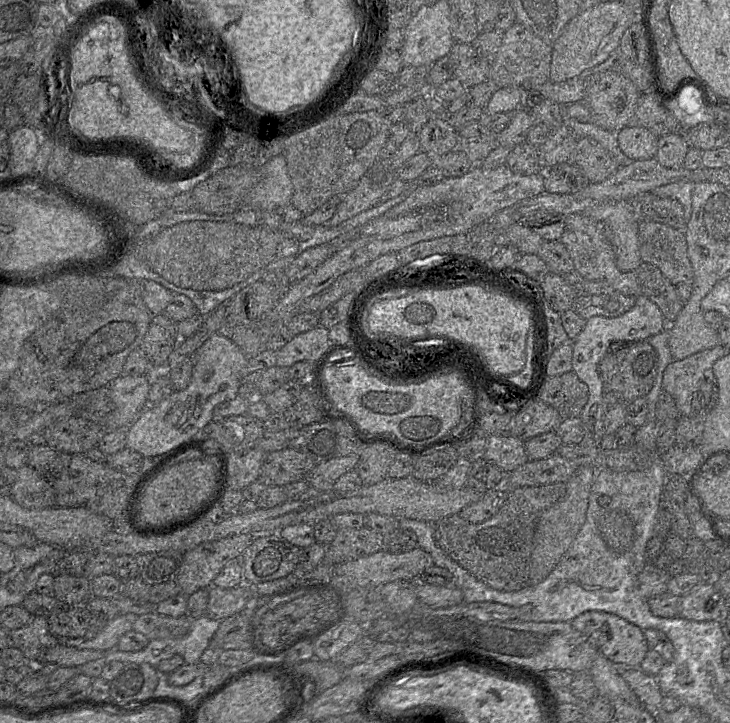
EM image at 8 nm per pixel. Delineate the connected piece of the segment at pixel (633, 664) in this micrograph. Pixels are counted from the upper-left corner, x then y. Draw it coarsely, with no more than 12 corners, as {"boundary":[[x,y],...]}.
{"boundary":[[587,611],[570,624],[618,668],[639,668],[643,630]]}

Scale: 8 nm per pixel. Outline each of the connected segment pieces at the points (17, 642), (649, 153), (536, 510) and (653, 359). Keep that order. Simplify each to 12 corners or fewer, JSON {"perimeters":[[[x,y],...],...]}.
{"perimeters":[[[48,620],[31,622],[11,632],[11,645],[25,661],[43,663],[44,653],[60,640]],[[640,126],[616,133],[630,162],[656,158],[659,137]],[[566,483],[511,488],[473,524],[442,518],[436,543],[502,592],[529,586],[537,521]],[[648,341],[607,352],[598,365],[620,402],[645,398],[658,355]]]}

